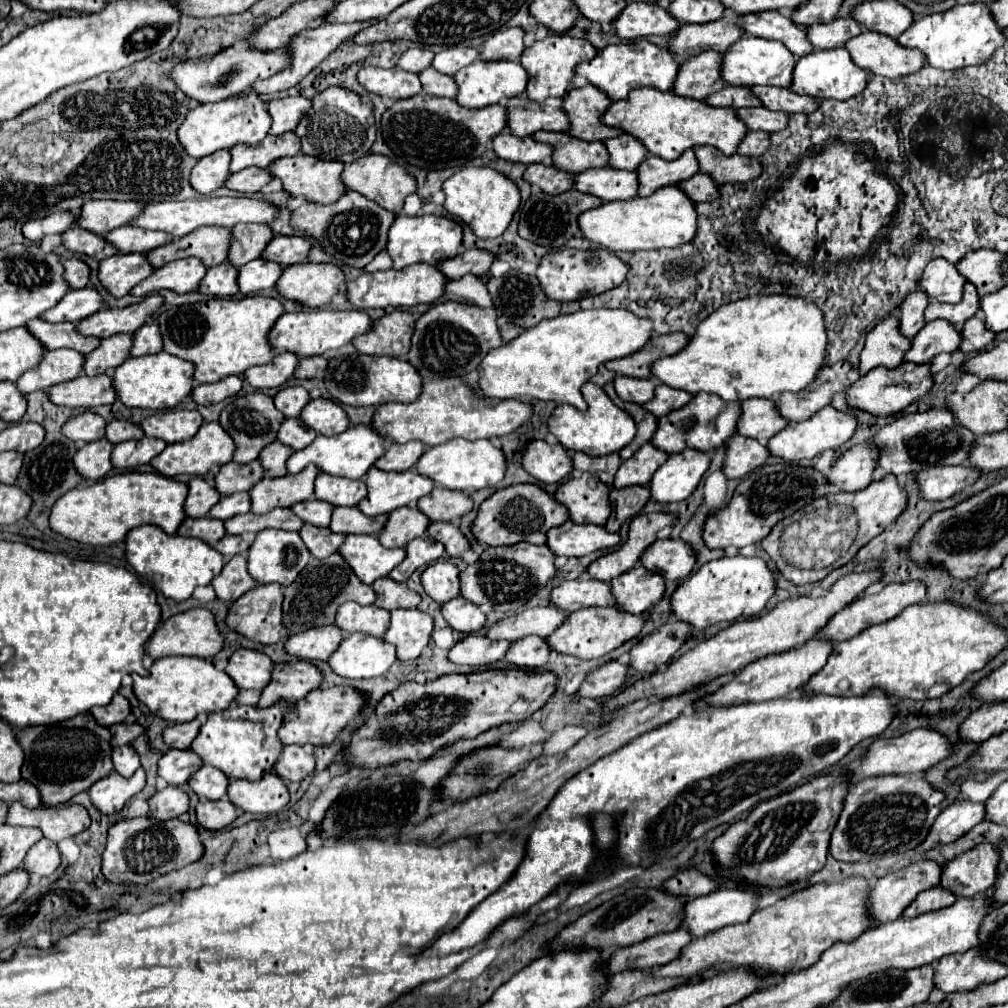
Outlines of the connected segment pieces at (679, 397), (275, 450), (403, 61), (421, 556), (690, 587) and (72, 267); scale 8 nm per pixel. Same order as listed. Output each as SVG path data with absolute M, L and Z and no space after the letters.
M656 384L656 396L652 402L644 404L646 410L650 410L654 416L662 418L664 414L672 412L672 410L678 410L682 406L686 406L688 402L692 400L692 394L684 392L684 390L676 390L676 388L670 388L666 384Z
M272 442L268 444L262 452L260 452L260 462L266 470L266 476L270 478L278 478L278 476L284 476L288 474L286 470L286 460L292 456L292 448L290 446L284 446L282 442Z
M412 48L412 50L406 50L406 52L402 54L402 58L398 60L398 68L418 74L418 72L426 70L426 68L432 64L432 58L434 58L434 52L432 52L432 50Z
M424 534L424 536L416 538L416 540L412 540L412 542L408 544L404 562L402 562L400 566L396 566L396 568L390 572L390 576L392 576L396 582L402 582L402 584L404 584L416 568L422 568L422 566L426 566L426 564L442 558L444 554L446 554L444 544L432 540L432 538L428 538L428 536Z
M724 556L720 560L712 560L700 566L696 574L692 574L676 588L676 592L672 594L672 610L678 620L702 630L718 622L736 622L758 616L766 608L774 592L776 574L768 568L768 564L762 558Z
M68 258L64 260L64 268L66 268L64 278L68 278L68 284L72 288L84 288L88 284L90 266L86 262L82 262L80 258Z

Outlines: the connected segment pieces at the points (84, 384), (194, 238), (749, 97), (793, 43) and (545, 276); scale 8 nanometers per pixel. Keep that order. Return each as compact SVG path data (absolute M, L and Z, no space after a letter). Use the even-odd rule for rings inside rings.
M100 374L100 376L78 376L74 380L56 384L50 388L50 398L56 404L70 406L70 408L88 408L88 406L100 406L100 404L112 404L118 400L116 390L112 386L112 376Z
M202 226L200 230L194 230L192 234L180 240L172 240L156 250L150 250L148 260L152 262L152 266L160 268L178 258L196 256L210 268L228 260L230 240L232 240L232 232L228 228Z
M724 86L720 92L712 94L708 100L712 106L730 106L730 108L744 108L744 106L760 106L762 102L752 94L750 88L744 86Z
M778 10L740 16L740 24L746 34L784 42L784 46L788 46L796 56L806 56L814 52L806 28L794 24L790 16L784 16Z
M558 250L558 252L548 252L538 270L536 276L540 280L540 286L544 290L544 294L552 300L558 302L566 302L566 300L580 300L586 296L596 296L602 294L606 290L612 290L616 286L620 286L624 282L624 278L628 276L628 264L622 262L618 256L614 256L608 250ZM590 258L598 258L596 266L590 266L586 260Z

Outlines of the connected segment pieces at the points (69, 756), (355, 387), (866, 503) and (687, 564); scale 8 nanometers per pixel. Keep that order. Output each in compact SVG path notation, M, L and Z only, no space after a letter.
M90 712L48 726L20 728L16 738L26 754L22 778L36 784L40 788L42 802L50 806L68 802L72 796L88 790L92 784L114 770L110 760L110 730L100 726Z
M352 344L330 352L330 366L324 374L326 388L332 400L348 406L380 406L386 402L414 402L422 394L420 372L402 358L366 356Z
M886 474L882 480L876 480L872 482L868 488L860 490L860 492L838 492L838 496L834 494L834 504L840 504L840 506L852 506L854 512L856 512L856 518L858 518L858 536L856 536L856 542L850 546L850 550L844 554L844 558L840 558L840 562L836 562L836 568L846 564L848 560L852 560L852 556L864 546L868 544L872 538L876 538L876 534L882 534L884 528L888 524L892 524L902 512L904 508L908 506L908 496L906 492L900 488L898 480L894 474Z
M664 538L654 542L640 560L648 570L660 572L666 580L682 580L692 572L696 564L696 552L680 538Z

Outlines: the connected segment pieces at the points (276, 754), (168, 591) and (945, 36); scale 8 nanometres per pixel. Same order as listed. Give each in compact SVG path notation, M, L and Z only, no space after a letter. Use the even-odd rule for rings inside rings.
M280 700L270 708L232 706L224 712L208 714L206 724L200 728L200 734L190 748L204 760L204 764L220 768L228 778L260 780L274 768L284 750L284 744L278 738L278 728L290 710L292 704L288 700Z
M146 524L132 530L126 538L126 560L144 578L146 584L160 590L164 596L180 602L192 596L196 586L206 586L224 568L224 556L200 538L168 536L158 526Z
M984 2L960 4L944 14L932 14L918 18L900 38L898 42L908 48L918 48L926 54L928 64L942 70L956 70L964 66L984 64L992 58L992 54L1004 46L1006 36L1002 28L996 24L992 10Z

